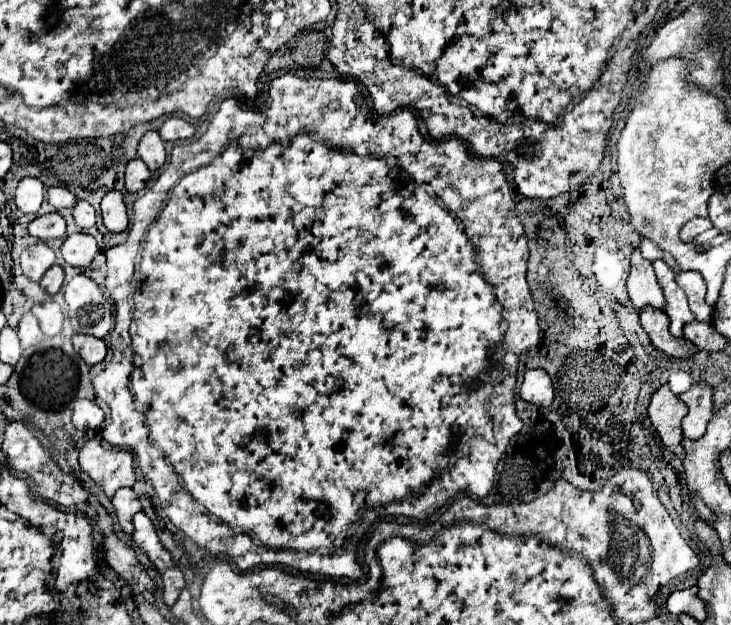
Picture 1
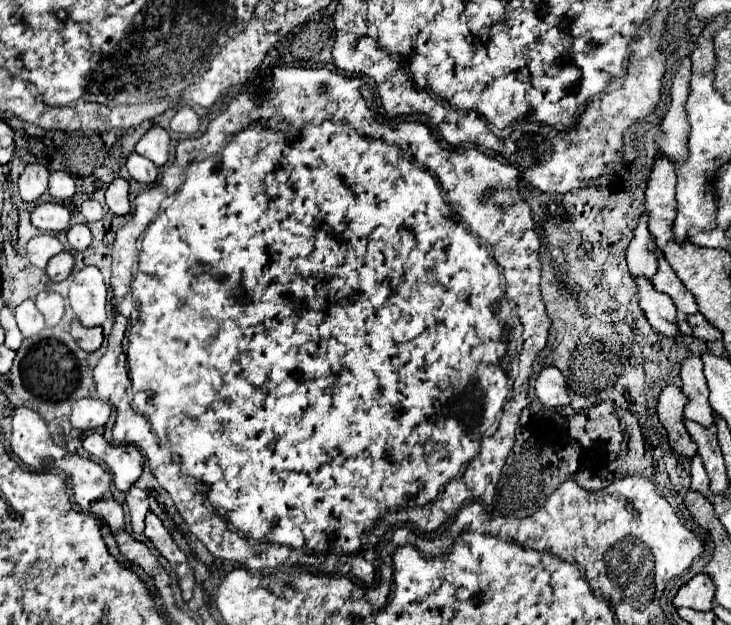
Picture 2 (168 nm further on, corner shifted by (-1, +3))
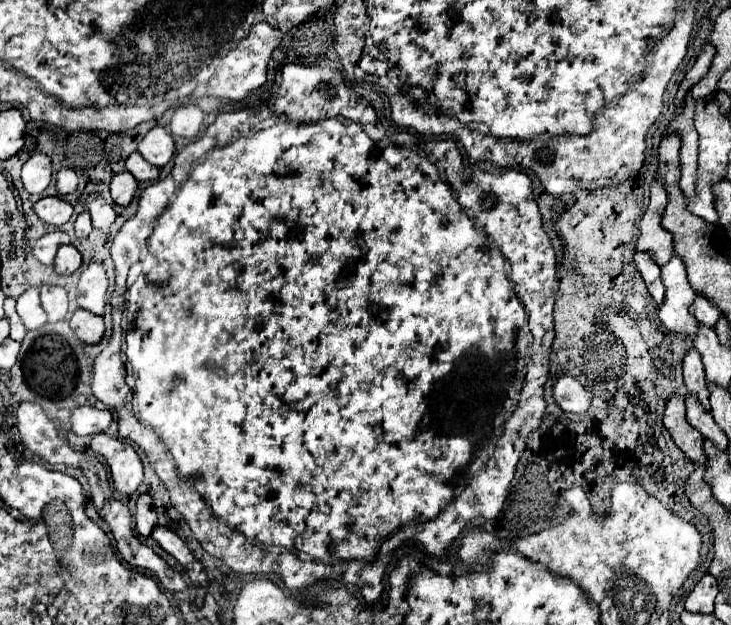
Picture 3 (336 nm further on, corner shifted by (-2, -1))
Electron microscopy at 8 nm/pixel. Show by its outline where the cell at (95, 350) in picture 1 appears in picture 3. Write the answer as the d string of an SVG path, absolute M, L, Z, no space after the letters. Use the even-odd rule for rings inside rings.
M77 309L71 317L71 329L83 343L95 345L103 339L103 317L97 317L85 309Z

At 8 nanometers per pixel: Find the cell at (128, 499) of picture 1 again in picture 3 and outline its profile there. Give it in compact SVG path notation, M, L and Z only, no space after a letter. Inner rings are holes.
M147 493L139 495L137 499L137 511L135 511L135 529L139 535L143 537L149 537L151 535L151 529L155 527L157 523L157 515L153 511L153 505L151 505L151 497Z

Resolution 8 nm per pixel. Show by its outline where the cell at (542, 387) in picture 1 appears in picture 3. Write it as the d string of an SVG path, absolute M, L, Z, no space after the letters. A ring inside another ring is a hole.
M561 375L555 379L553 397L557 405L567 413L583 413L591 401L589 391L569 375Z

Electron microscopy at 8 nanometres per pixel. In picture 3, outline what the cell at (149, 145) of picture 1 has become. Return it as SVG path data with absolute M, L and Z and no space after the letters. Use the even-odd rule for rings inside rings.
M161 125L153 127L139 143L139 153L143 155L145 161L149 161L155 167L167 165L175 153L175 143L171 133L167 133Z

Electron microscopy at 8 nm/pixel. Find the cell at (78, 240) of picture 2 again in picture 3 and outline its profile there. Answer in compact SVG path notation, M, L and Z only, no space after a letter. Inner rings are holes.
M85 211L85 213L81 213L79 217L77 217L77 221L75 221L75 235L79 237L79 239L85 239L89 233L91 233L91 219L89 219L89 213Z

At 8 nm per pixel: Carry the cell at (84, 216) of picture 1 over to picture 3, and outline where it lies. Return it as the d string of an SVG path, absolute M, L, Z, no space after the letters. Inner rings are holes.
M95 199L87 205L87 211L91 213L91 221L95 229L107 229L115 221L117 213L105 199Z

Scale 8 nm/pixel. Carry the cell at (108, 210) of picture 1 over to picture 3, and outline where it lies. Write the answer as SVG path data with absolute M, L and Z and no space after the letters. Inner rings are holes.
M127 171L117 173L111 179L111 199L115 201L115 205L127 207L135 195L135 189L137 189L137 179Z

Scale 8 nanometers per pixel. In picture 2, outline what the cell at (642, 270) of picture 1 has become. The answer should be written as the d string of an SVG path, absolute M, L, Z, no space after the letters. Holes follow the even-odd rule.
M644 213L626 249L626 261L632 277L638 277L638 275L652 277L658 269L658 255L660 255L660 249L656 247L656 241L648 231L648 213Z

